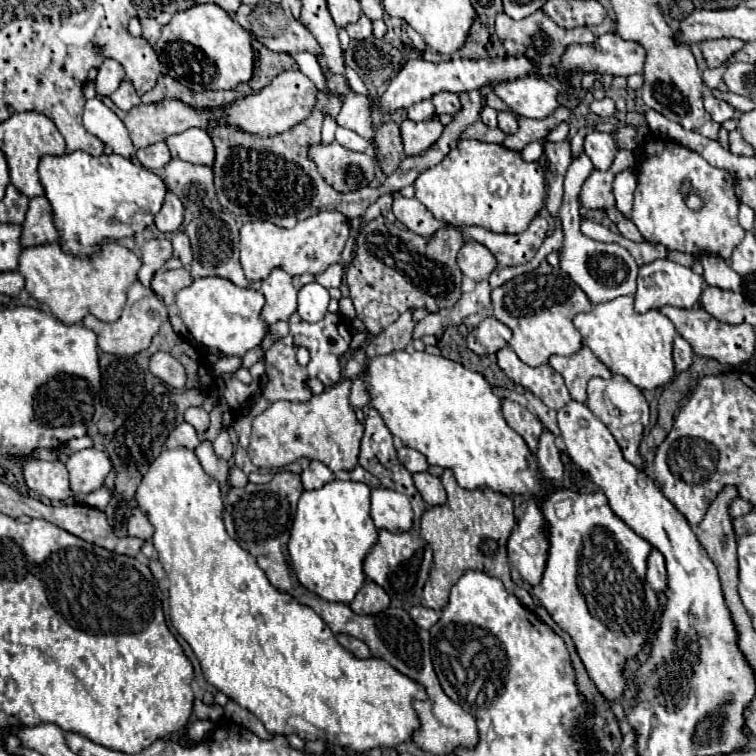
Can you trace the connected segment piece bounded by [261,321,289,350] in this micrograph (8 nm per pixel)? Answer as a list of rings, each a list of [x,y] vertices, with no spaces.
[[[278,321],[270,326],[269,334],[267,334],[265,340],[263,340],[261,344],[262,350],[269,349],[273,345],[274,341],[279,340],[288,334],[288,322]]]

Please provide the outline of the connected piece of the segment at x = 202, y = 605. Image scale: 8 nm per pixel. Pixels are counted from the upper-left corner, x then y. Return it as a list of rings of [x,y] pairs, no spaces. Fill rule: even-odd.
[[[183,446],[165,448],[145,472],[135,500],[155,528],[153,546],[171,582],[171,624],[193,648],[209,684],[255,714],[273,734],[297,732],[305,736],[303,740],[311,740],[311,732],[287,722],[289,716],[301,716],[319,734],[325,734],[327,742],[349,746],[357,752],[377,746],[393,748],[411,738],[413,730],[419,728],[411,702],[427,696],[423,686],[399,674],[385,660],[355,658],[339,646],[337,638],[333,642],[333,632],[309,606],[299,604],[289,594],[271,586],[265,572],[257,566],[257,560],[225,532],[219,482],[201,468],[193,450]]]

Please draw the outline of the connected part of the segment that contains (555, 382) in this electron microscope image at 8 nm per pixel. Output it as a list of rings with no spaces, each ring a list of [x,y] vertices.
[[[505,346],[497,352],[497,364],[507,374],[507,378],[533,392],[553,410],[561,410],[571,400],[561,374],[555,372],[549,364],[527,366],[519,360],[511,346]]]

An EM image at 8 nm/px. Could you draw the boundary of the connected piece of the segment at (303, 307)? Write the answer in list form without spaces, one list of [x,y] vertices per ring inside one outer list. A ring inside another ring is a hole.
[[[317,282],[305,284],[299,290],[299,316],[305,322],[319,322],[325,314],[327,314],[327,306],[329,306],[329,292],[327,288],[323,288]]]

